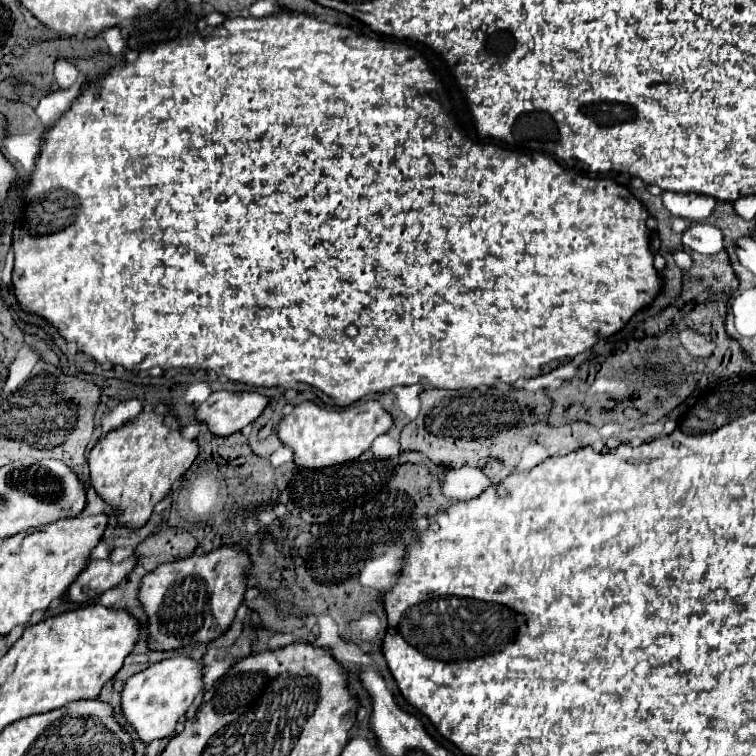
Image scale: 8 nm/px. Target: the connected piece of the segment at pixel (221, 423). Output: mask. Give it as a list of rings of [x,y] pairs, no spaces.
[[[218,390],[196,408],[194,416],[198,422],[206,424],[214,436],[230,436],[252,424],[266,404],[268,400],[254,392],[230,394],[226,390]]]

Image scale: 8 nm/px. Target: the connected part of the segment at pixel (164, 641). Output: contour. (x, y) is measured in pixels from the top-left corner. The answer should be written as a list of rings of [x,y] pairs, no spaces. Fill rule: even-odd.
[[[222,546],[218,550],[212,550],[204,556],[192,554],[188,558],[182,558],[180,562],[170,562],[168,566],[158,566],[152,570],[152,574],[146,574],[140,582],[138,598],[140,604],[148,616],[148,648],[154,652],[168,652],[168,650],[180,650],[196,642],[212,642],[228,630],[228,626],[234,620],[234,614],[238,606],[242,604],[242,596],[246,592],[246,570],[248,570],[250,558],[244,550],[236,546]]]

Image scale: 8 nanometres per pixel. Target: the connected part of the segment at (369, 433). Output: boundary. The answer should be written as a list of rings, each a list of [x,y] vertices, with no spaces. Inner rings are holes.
[[[314,402],[298,404],[294,412],[278,424],[278,438],[294,452],[294,464],[300,468],[324,468],[356,460],[364,450],[370,448],[374,438],[384,432],[384,414],[356,414],[354,406],[342,410],[324,410]]]

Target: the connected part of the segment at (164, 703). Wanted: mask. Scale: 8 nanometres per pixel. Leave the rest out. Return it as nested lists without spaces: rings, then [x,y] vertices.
[[[174,654],[172,658],[152,664],[146,670],[142,670],[126,680],[122,698],[120,698],[120,710],[122,710],[122,716],[126,718],[126,722],[138,734],[138,738],[144,744],[150,744],[154,740],[170,738],[174,734],[178,718],[186,714],[186,710],[190,708],[190,704],[194,702],[194,698],[200,690],[202,690],[200,660],[196,662],[184,654]]]

